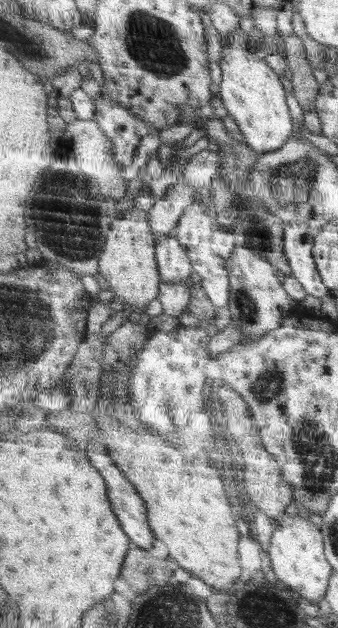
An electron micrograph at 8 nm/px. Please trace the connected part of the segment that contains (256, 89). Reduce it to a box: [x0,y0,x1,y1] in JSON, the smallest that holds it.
[219,28,295,154]

